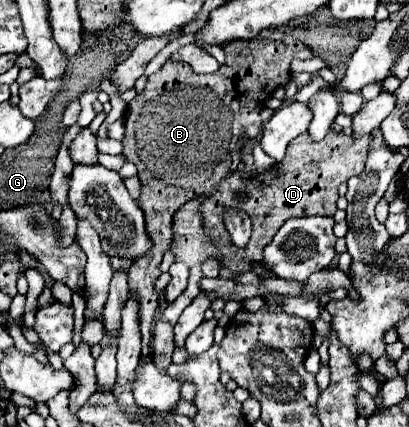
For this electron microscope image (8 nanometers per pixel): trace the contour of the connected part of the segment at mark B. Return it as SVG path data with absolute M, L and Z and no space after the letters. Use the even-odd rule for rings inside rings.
M262 30L252 40L232 40L222 46L226 52L226 62L214 74L196 74L190 64L168 60L164 68L152 76L148 76L146 88L142 94L136 94L134 100L126 106L124 114L124 138L122 138L122 156L126 162L136 164L138 178L142 184L140 198L136 200L146 218L146 234L152 242L150 252L132 260L130 266L130 288L138 288L138 300L142 300L142 356L150 354L150 328L158 310L158 294L154 292L154 280L160 276L158 264L166 250L172 244L172 218L176 210L196 196L204 196L214 192L218 184L228 176L232 164L232 150L242 134L248 140L254 140L262 132L260 108L272 96L276 86L284 86L290 78L290 62L294 58L312 58L312 52L306 46L296 46L296 36L278 32L278 30Z

